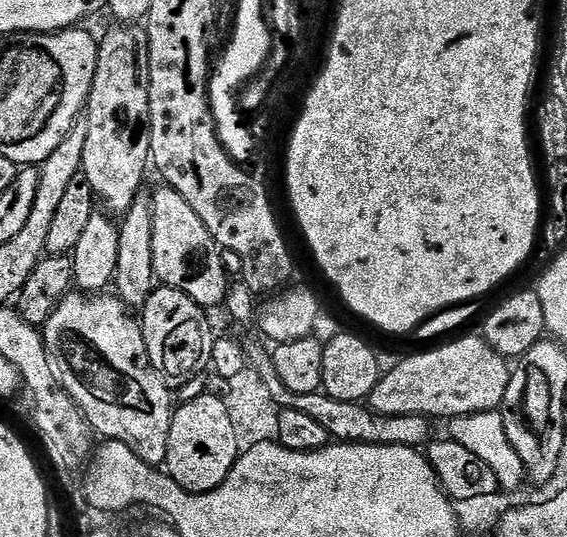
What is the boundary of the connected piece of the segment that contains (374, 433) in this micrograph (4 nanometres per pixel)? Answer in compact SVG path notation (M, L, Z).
M270 353L251 354L249 358L250 365L265 384L266 391L269 392L271 401L279 408L297 409L300 412L305 412L310 419L317 420L322 428L325 428L330 437L335 442L364 442L365 444L373 444L374 446L413 446L423 448L432 441L431 426L432 419L424 418L422 414L410 414L409 416L389 416L388 418L381 412L372 410L370 405L363 402L350 402L349 400L333 400L333 396L322 392L305 392L298 394L297 392L289 392L289 388L285 388L285 384L281 384L281 376L277 376L277 368L273 368L273 360Z

